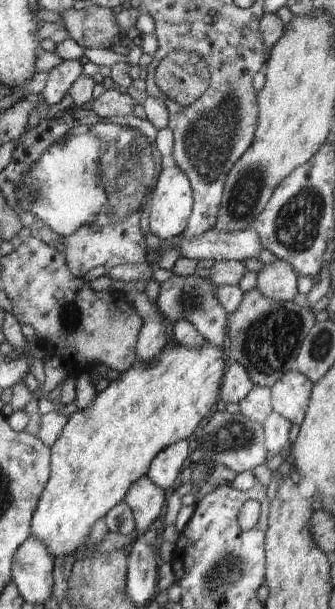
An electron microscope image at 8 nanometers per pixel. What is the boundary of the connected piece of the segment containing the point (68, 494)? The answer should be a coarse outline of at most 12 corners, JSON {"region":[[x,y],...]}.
{"region":[[170,340],[68,417],[32,534],[72,555],[215,410],[218,345]]}

